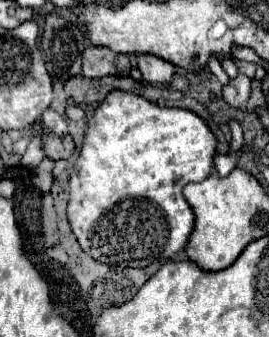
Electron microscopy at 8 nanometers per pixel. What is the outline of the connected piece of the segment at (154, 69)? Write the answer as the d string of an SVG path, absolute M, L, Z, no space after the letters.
M142 54L142 56L136 56L136 62L138 62L138 68L142 72L142 78L150 84L160 84L160 86L168 86L172 76L176 74L176 68L174 64L158 58L158 56L152 56L152 54Z

